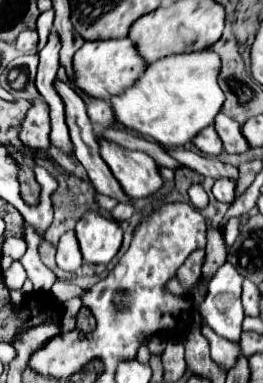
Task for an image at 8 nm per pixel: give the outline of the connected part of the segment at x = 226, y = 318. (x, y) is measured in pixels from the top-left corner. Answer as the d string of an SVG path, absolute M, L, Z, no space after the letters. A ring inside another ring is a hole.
M225 262L209 282L209 294L199 308L205 324L209 324L219 336L237 344L241 340L241 322L245 316L241 306L241 282L243 276Z

